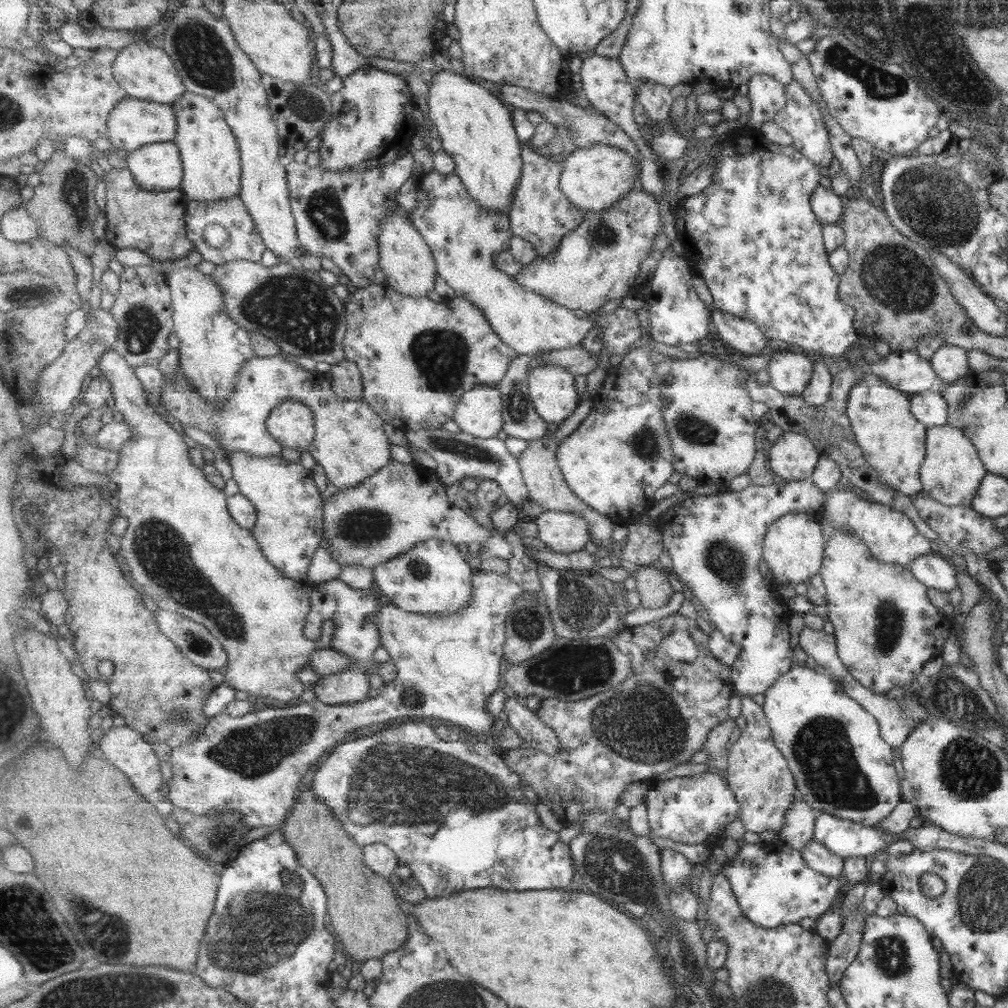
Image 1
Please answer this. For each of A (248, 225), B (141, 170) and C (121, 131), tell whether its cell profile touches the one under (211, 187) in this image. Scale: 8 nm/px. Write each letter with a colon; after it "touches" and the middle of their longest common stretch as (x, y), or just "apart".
A: touches (213, 200)
B: touches (181, 161)
C: touches (176, 122)

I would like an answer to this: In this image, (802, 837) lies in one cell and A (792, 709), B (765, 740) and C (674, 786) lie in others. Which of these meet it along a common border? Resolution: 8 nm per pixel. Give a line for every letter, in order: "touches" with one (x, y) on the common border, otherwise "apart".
A: touches (806, 802)
B: touches (786, 812)
C: apart

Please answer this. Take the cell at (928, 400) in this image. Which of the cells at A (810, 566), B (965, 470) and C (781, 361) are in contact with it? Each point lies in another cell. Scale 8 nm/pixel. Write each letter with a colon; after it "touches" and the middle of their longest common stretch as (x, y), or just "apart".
A: apart
B: touches (935, 426)
C: apart

